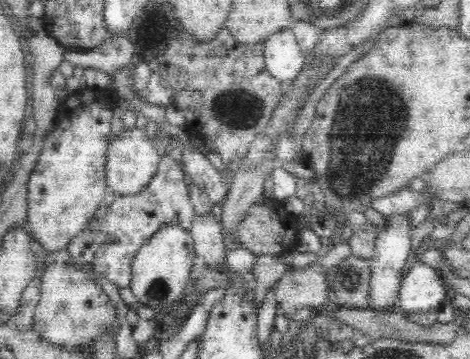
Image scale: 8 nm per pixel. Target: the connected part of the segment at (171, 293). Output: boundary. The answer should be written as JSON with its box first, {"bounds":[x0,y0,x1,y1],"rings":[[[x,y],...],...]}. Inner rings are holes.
{"bounds":[130,225,195,310],"rings":[[[166,225],[152,235],[134,255],[131,262],[130,288],[138,302],[154,310],[181,302],[191,280],[195,253],[190,231],[178,225]]]}

